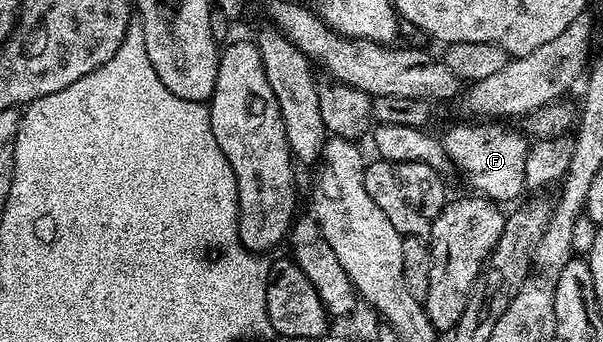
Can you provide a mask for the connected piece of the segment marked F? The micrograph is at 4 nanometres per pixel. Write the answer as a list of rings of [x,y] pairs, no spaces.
[[[484,121],[484,126],[451,126],[441,134],[446,161],[455,165],[461,173],[467,174],[472,191],[496,204],[514,203],[524,186],[525,160],[529,149],[528,139],[523,139],[515,130],[494,126],[494,121]]]

